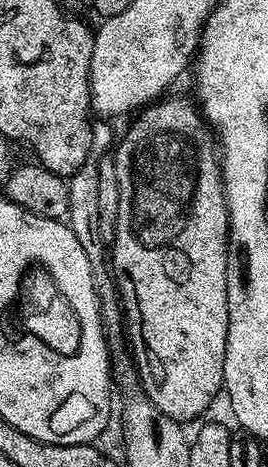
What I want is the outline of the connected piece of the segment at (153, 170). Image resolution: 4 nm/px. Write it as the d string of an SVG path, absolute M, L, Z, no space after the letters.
M160 99L158 102L152 103L150 106L144 107L142 111L134 117L135 121L131 124L131 129L123 136L123 141L118 141L117 147L113 152L113 159L117 166L117 182L121 190L121 206L117 210L117 222L115 223L115 243L109 248L109 263L115 278L115 286L119 290L121 303L125 309L125 328L129 333L129 347L135 357L135 367L139 370L139 382L143 385L143 395L150 398L153 406L157 406L157 410L161 410L161 414L165 414L169 418L186 422L186 420L195 420L211 403L215 400L215 395L220 395L223 388L223 371L225 370L225 342L227 341L227 327L229 326L229 310L227 309L227 203L225 202L225 194L223 193L223 178L219 166L220 153L217 151L217 140L213 135L208 123L203 119L202 111L194 103L191 104L187 100L167 100Z

